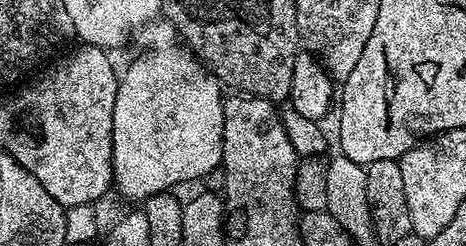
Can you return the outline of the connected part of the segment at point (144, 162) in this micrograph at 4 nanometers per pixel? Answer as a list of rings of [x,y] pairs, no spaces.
[[[179,46],[179,48],[154,48],[151,52],[146,52],[143,56],[138,56],[126,68],[126,73],[121,73],[116,90],[116,106],[112,106],[112,142],[114,143],[114,184],[116,192],[122,196],[127,196],[130,200],[145,202],[157,192],[165,192],[173,189],[173,184],[186,184],[189,180],[198,180],[201,176],[206,176],[222,162],[222,146],[224,144],[224,103],[223,85],[219,84],[207,65],[203,64],[189,48]]]

